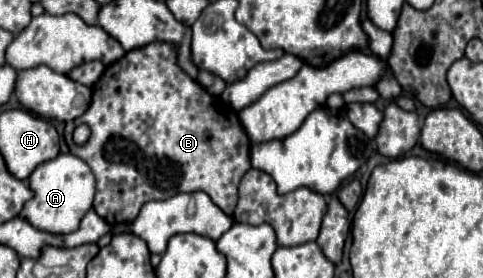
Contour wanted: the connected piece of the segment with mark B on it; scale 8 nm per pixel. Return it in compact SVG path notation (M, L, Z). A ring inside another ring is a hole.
M151 43L125 53L119 61L105 67L103 75L91 89L91 105L81 117L67 123L65 143L75 157L83 159L91 167L97 179L93 209L99 213L99 217L103 217L109 225L129 223L137 217L143 203L151 199L169 199L177 193L195 191L207 193L225 215L233 215L239 181L251 169L251 141L237 117L237 111L223 105L223 101L219 103L217 97L209 95L199 83L195 85L195 81L187 77L183 69L179 69L173 45ZM81 123L89 125L91 129L91 137L83 147L75 145L71 139L73 129Z

